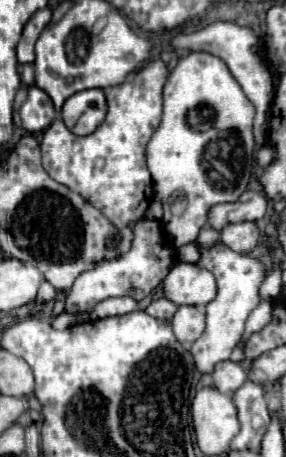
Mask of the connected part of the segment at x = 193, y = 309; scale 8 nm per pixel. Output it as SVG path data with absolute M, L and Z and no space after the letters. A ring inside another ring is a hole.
M180 306L172 318L172 330L178 342L194 342L204 332L204 310L198 306Z

